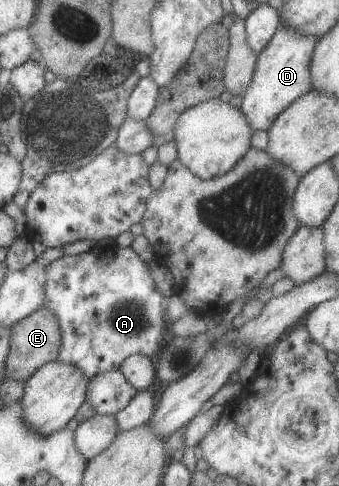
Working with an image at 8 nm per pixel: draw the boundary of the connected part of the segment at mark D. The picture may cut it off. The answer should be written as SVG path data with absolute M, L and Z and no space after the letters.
M280 25L269 45L258 55L257 69L249 91L242 95L240 108L253 129L270 130L281 112L312 88L310 60L320 37L302 34L291 26Z

